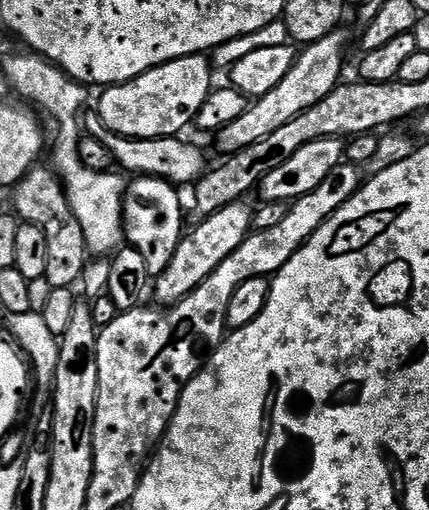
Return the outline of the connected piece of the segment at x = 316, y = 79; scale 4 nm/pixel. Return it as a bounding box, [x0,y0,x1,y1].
[215,28,347,156]

